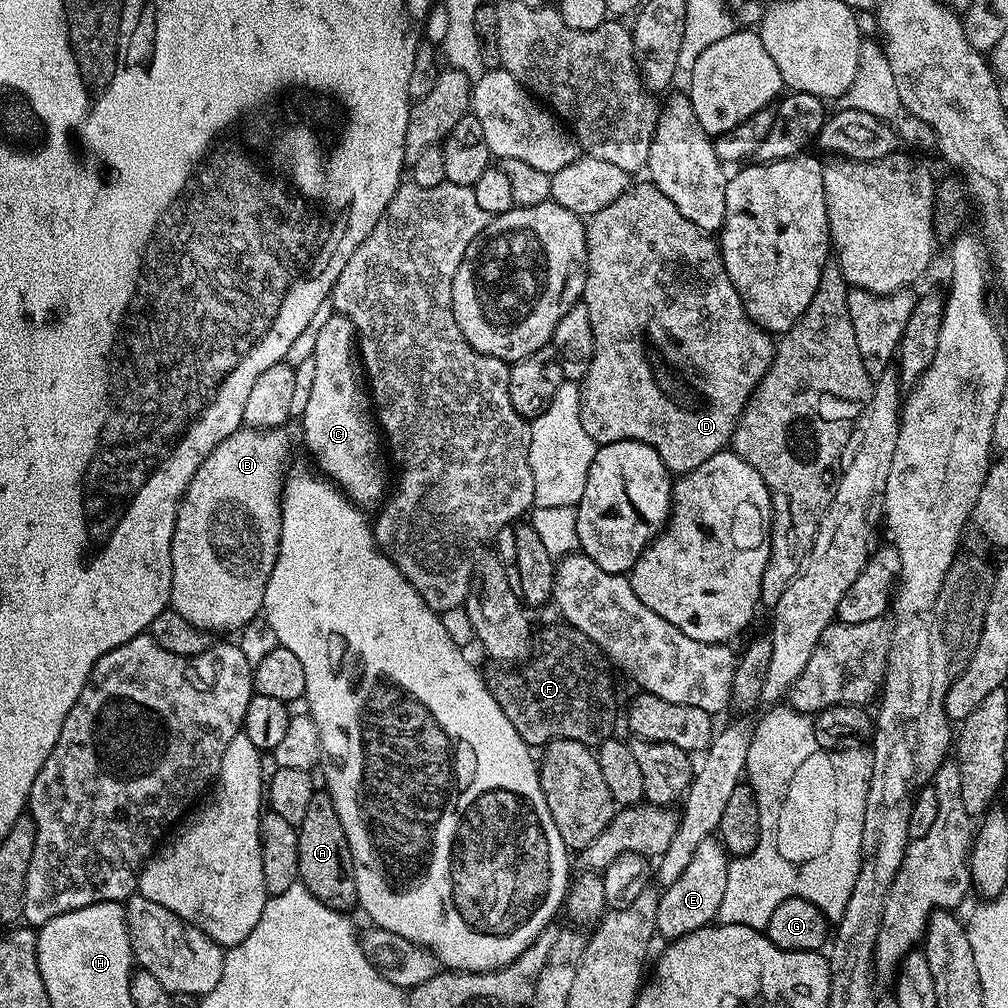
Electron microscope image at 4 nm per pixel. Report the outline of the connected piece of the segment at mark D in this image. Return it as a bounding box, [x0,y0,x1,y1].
[580,182,773,474]

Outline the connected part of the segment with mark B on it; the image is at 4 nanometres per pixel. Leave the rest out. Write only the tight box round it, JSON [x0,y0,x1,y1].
[170,426,289,634]

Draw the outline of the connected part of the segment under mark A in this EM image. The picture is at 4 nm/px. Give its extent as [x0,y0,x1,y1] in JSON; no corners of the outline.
[298,791,357,912]

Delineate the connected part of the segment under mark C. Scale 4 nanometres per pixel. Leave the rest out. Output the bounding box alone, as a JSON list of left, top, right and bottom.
[302,314,386,510]

